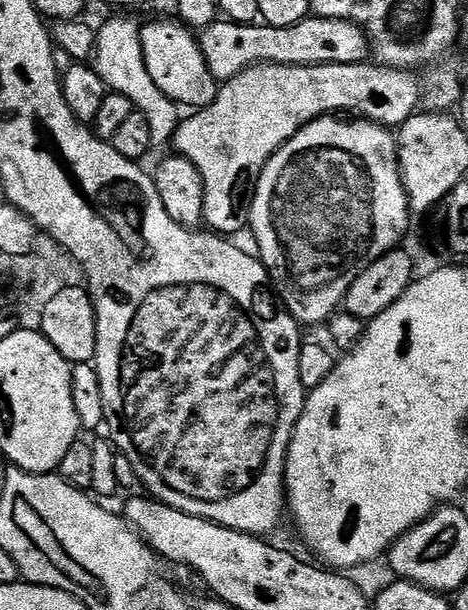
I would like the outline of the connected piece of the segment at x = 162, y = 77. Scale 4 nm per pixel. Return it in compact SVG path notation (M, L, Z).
M157 20L140 27L145 66L158 89L176 104L185 108L193 106L195 110L207 108L216 100L217 81L205 62L194 33L180 21L172 20Z

